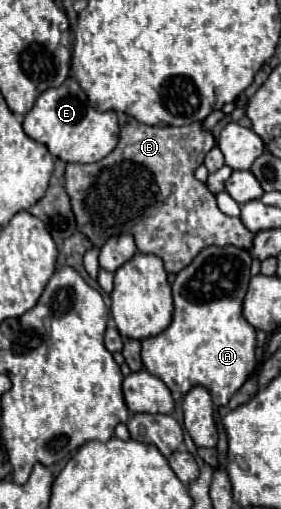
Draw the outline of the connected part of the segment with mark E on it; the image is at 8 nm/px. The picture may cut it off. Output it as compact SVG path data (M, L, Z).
M68 77L60 87L46 89L24 117L24 133L48 147L48 151L66 163L94 163L104 159L118 143L118 117L114 111L96 111L88 105L86 93L78 81Z

